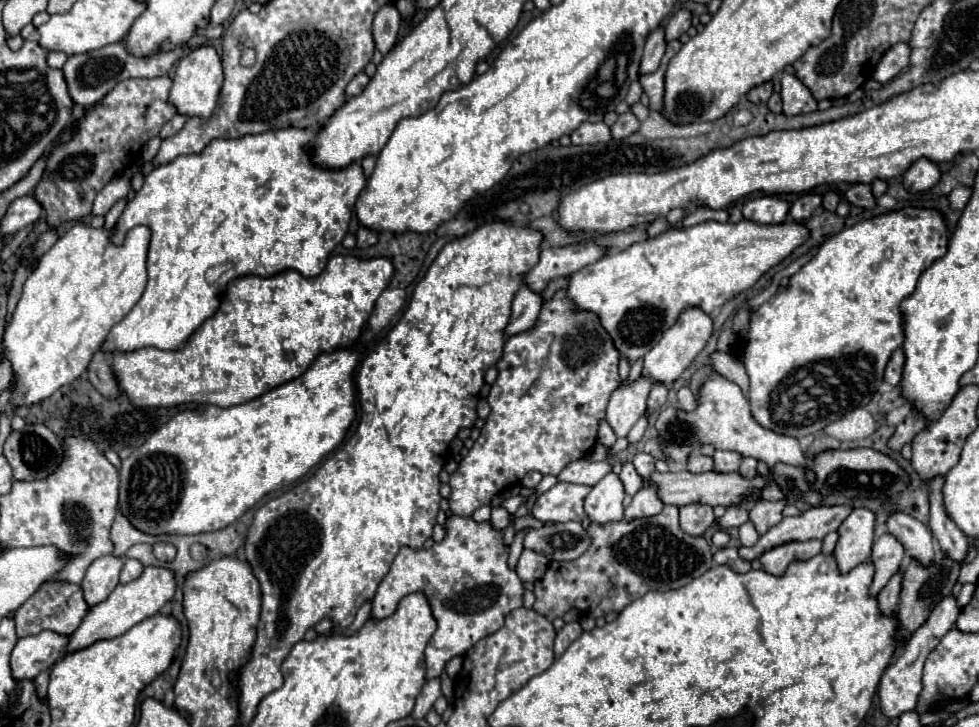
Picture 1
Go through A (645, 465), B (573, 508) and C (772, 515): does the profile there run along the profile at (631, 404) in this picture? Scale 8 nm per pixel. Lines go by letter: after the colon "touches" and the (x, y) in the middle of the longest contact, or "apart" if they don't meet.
A: apart
B: apart
C: apart

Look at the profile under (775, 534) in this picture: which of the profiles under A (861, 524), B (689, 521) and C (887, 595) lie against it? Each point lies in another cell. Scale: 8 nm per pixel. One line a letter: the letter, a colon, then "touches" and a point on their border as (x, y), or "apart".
A: touches (843, 519)
B: apart
C: apart

